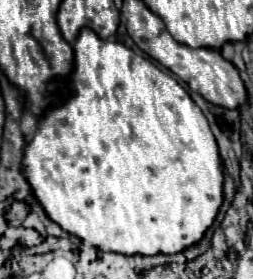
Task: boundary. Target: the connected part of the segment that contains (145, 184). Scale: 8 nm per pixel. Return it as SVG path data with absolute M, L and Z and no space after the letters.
M85 27L75 45L73 45L73 69L69 77L65 79L65 87L61 89L61 103L55 107L45 109L45 117L41 115L37 121L37 131L29 145L23 147L23 175L27 183L33 189L35 199L45 209L47 217L55 221L63 231L79 237L81 241L91 243L93 247L101 251L113 251L123 255L157 255L157 253L177 253L203 237L203 233L211 227L215 221L215 215L223 201L223 169L221 169L221 157L217 151L217 141L213 139L213 133L209 129L209 123L201 109L193 103L189 93L180 83L168 73L163 73L157 65L153 65L149 59L133 53L123 43L99 39L93 29Z

